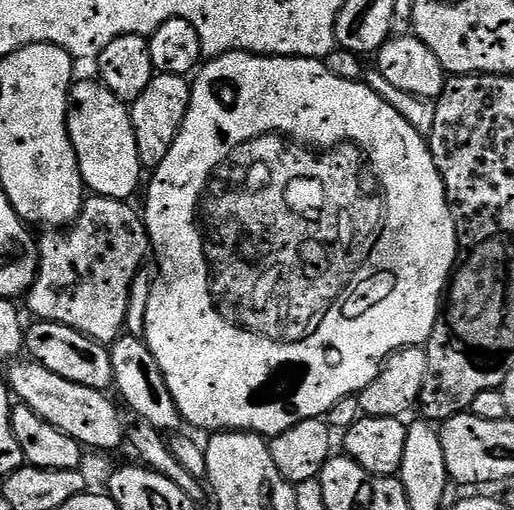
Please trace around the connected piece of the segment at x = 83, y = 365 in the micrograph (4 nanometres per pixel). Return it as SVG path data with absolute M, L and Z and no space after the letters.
M36 320L31 324L33 326L26 330L26 350L32 353L29 354L31 361L54 372L54 376L62 376L62 380L70 380L86 388L107 391L113 385L112 355L105 343L95 342L90 336L57 322Z

